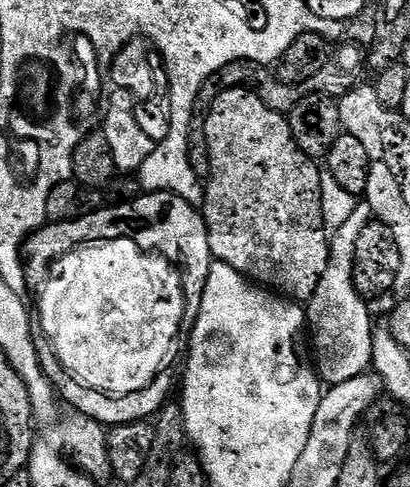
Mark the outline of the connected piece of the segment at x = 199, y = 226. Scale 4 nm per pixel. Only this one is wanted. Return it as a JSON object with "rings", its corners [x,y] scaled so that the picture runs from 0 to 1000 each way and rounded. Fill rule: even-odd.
{"rings":[[[363,392],[359,398],[371,407],[371,433],[322,433],[322,441],[312,441],[312,433],[293,433],[285,419],[273,417],[266,425],[259,421],[237,427],[171,456],[120,456],[112,466],[117,493],[107,491],[98,499],[107,511],[78,511],[71,520],[66,513],[59,540],[59,589],[78,598],[93,591],[100,595],[124,571],[134,536],[161,517],[176,515],[183,505],[310,489],[329,493],[351,513],[383,515],[402,532],[429,542],[461,591],[495,593],[502,573],[512,569],[512,552],[522,538],[507,462],[495,439],[441,400],[412,392]],[[312,450],[322,450],[322,474],[312,474]]]}

